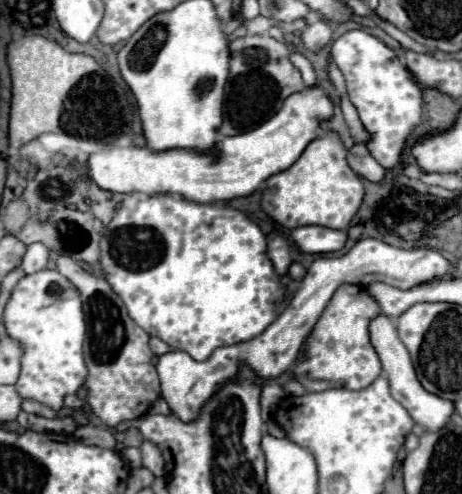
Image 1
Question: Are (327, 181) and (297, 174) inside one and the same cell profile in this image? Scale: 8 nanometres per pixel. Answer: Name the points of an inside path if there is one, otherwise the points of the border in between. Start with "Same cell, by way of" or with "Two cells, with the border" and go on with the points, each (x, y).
Same cell, by way of (312, 177)

